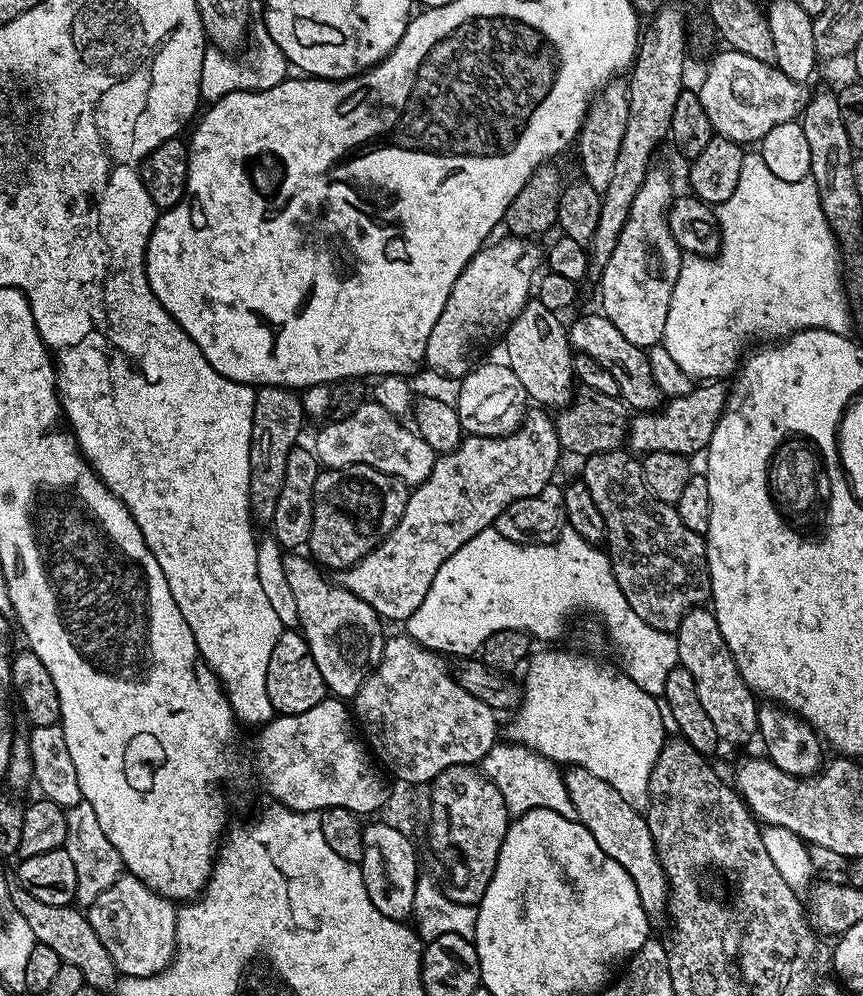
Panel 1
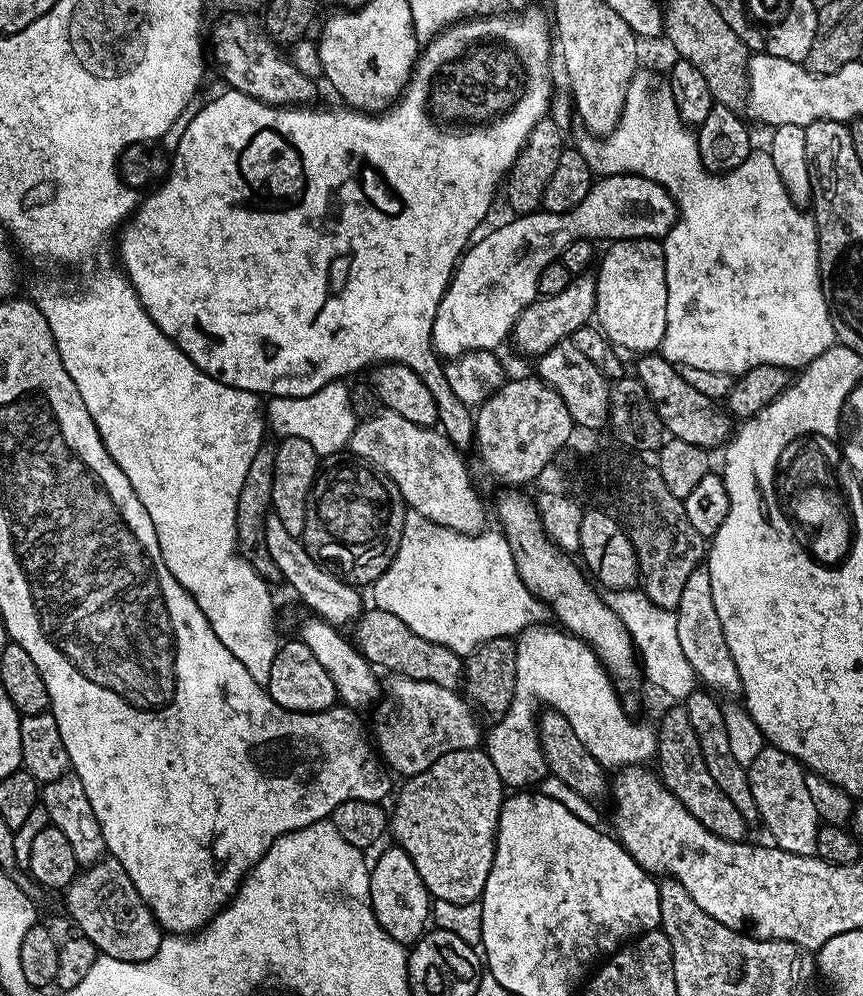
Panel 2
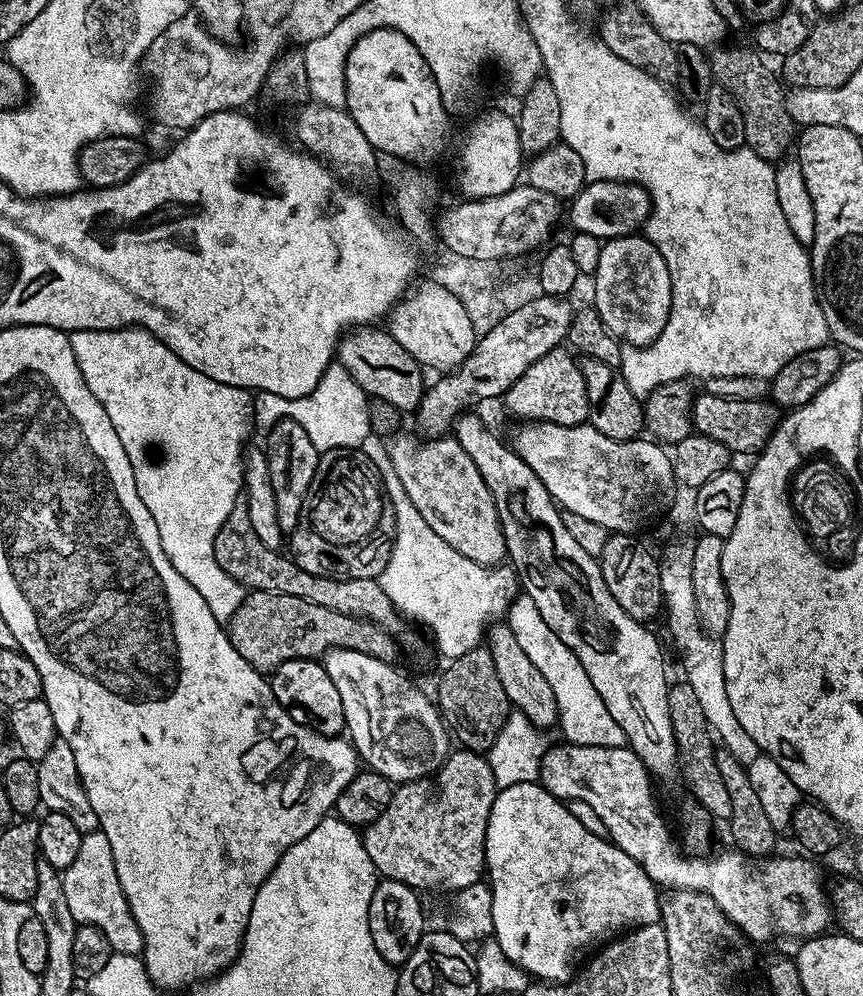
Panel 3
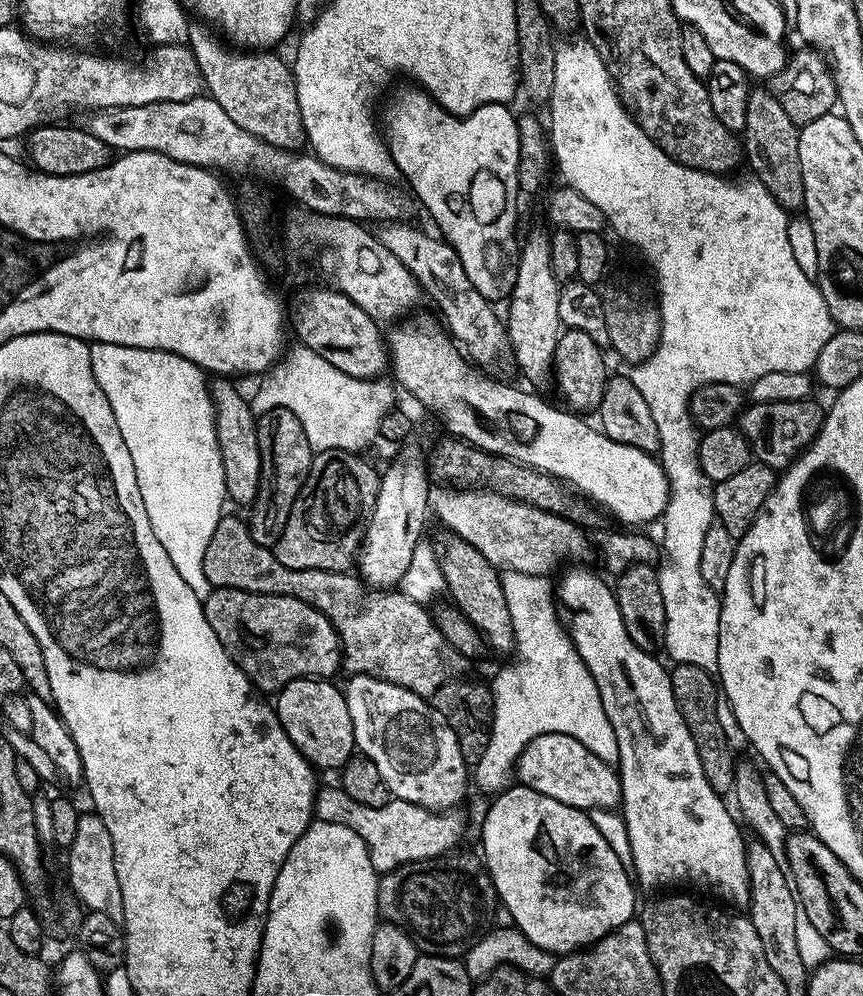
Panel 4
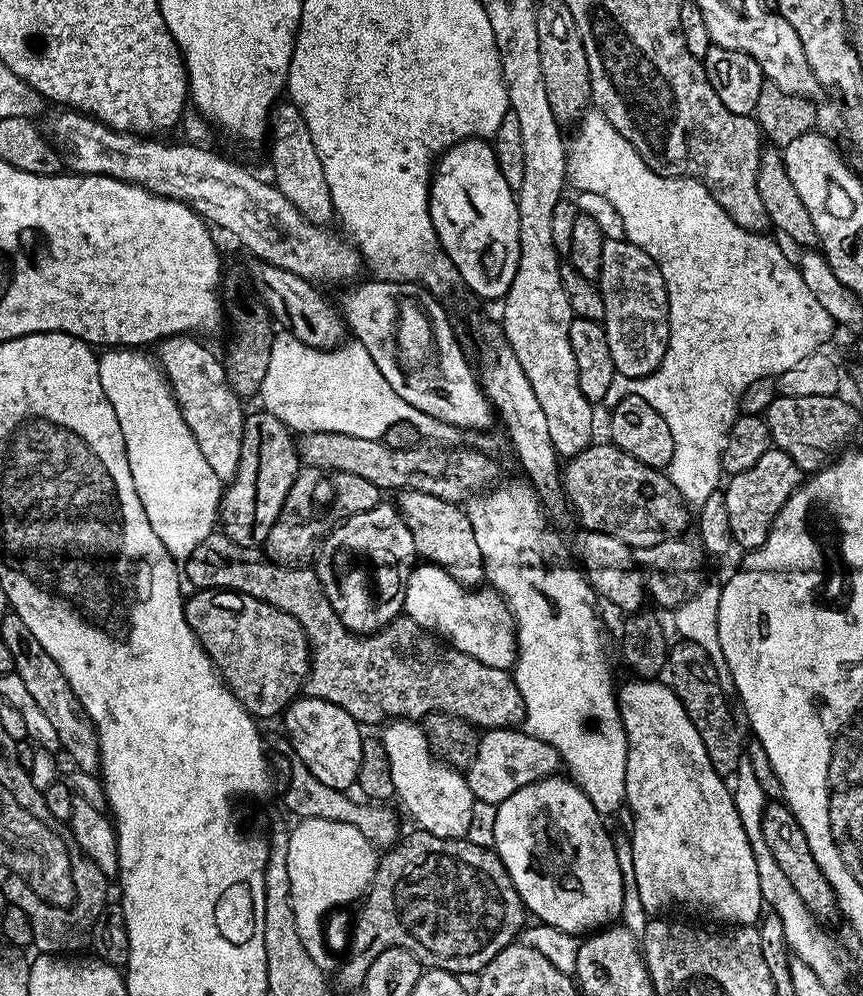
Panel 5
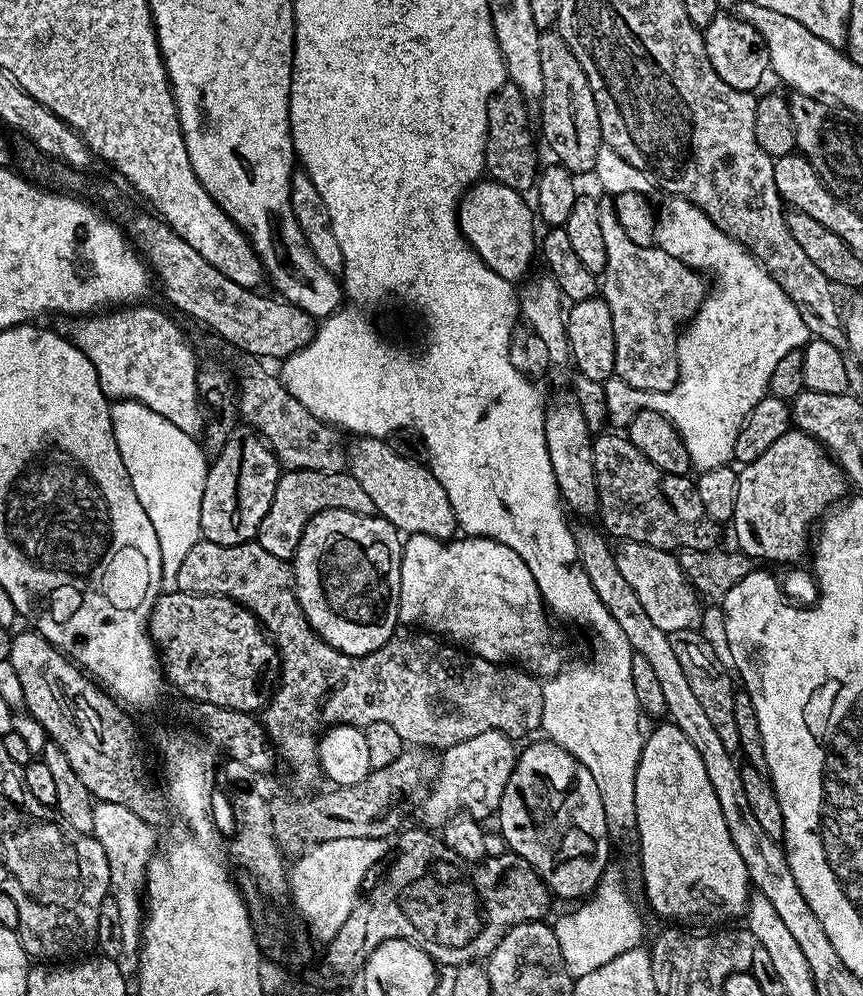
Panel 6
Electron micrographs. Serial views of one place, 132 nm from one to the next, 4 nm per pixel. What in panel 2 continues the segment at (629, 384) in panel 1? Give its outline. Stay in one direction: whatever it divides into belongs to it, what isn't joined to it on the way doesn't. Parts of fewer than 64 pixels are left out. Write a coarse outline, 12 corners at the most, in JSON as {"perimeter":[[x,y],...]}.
{"perimeter":[[662,354],[634,375],[669,437],[705,450],[727,445],[727,411]]}

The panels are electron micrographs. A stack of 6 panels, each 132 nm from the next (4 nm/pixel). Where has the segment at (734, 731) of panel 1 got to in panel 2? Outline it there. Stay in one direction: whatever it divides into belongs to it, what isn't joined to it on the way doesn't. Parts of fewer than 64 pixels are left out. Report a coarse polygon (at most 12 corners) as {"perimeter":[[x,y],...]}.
{"perimeter":[[707,567],[686,578],[678,639],[697,681],[742,689]]}

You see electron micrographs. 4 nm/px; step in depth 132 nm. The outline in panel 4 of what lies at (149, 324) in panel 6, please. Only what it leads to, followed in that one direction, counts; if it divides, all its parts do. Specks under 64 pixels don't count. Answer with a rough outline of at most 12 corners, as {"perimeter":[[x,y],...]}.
{"perimeter":[[228,378],[211,381],[229,501],[262,478],[257,417]]}

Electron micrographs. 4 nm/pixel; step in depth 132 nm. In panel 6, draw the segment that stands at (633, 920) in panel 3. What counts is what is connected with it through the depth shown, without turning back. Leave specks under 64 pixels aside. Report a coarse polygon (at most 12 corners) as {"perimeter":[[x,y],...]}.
{"perimeter":[[562,746],[517,755],[498,832],[553,897],[610,863],[594,774]]}

